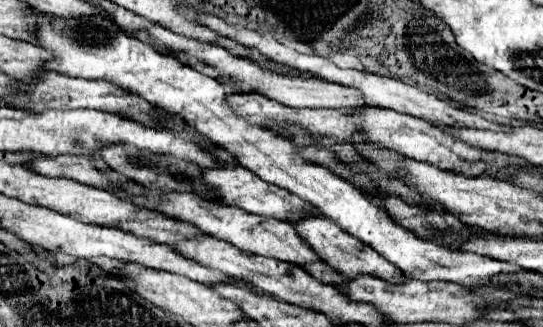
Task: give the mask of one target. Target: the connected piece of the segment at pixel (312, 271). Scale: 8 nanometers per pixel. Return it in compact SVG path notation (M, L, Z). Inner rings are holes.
M147 189L149 195L143 195L143 205L151 205L151 207L157 207L157 209L167 209L167 213L175 213L175 217L183 217L183 221L187 223L193 223L195 227L199 227L203 233L209 233L211 237L217 237L217 239L223 239L223 241L229 241L233 243L235 247L247 251L247 253L253 253L253 255L263 255L263 257L273 257L273 259L279 259L279 261L287 261L287 263L293 263L301 269L305 269L311 277L315 277L317 281L325 283L325 285L343 285L343 275L339 275L337 271L333 271L313 249L309 243L305 243L295 227L289 223L283 223L283 221L275 221L273 217L259 217L259 215L253 215L253 213L247 213L239 207L229 207L229 205L217 205L217 203L209 203L209 201L203 201L199 197L191 197L189 193L187 195L179 195L179 193L161 193L161 191L151 191ZM155 195L165 195L169 197L169 201L159 201Z

